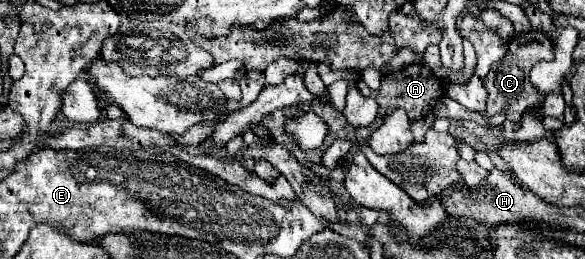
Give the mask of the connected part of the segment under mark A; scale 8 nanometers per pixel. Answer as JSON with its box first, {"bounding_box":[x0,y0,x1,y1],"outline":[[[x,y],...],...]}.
{"bounding_box":[358,64,444,120],"outline":[[[410,64],[410,66],[404,66],[400,68],[398,72],[390,72],[382,78],[382,84],[380,84],[380,90],[372,92],[362,80],[358,82],[358,90],[362,92],[362,96],[368,96],[368,98],[374,98],[378,102],[378,114],[384,112],[384,118],[396,110],[396,108],[404,108],[408,118],[414,120],[414,118],[424,118],[424,116],[430,116],[432,108],[436,106],[436,102],[444,96],[444,86],[434,78],[434,72],[428,70],[426,64]]]}

